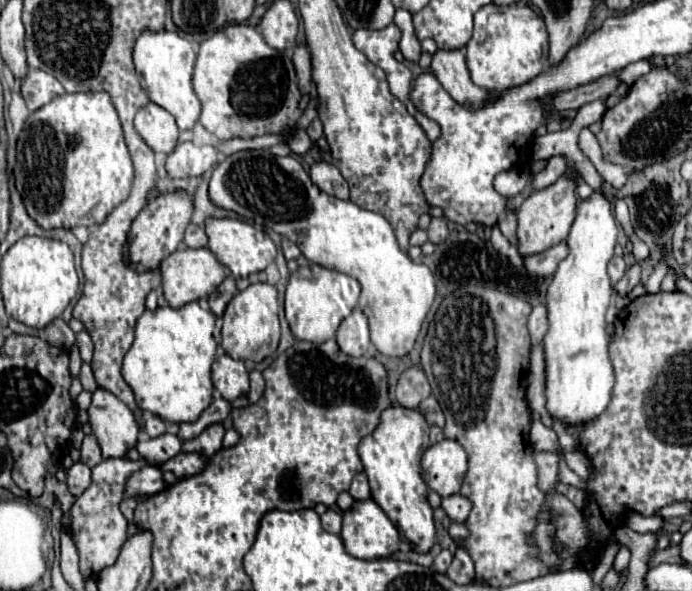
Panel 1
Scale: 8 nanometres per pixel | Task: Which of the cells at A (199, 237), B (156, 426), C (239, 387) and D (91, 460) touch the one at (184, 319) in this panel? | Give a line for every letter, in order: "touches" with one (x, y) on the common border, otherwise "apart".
A: apart
B: touches (158, 416)
C: touches (211, 373)
D: apart

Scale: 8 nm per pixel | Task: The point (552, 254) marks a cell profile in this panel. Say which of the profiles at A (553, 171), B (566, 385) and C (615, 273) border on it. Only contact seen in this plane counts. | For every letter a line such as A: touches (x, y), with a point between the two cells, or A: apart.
A: apart
B: touches (562, 259)
C: apart

